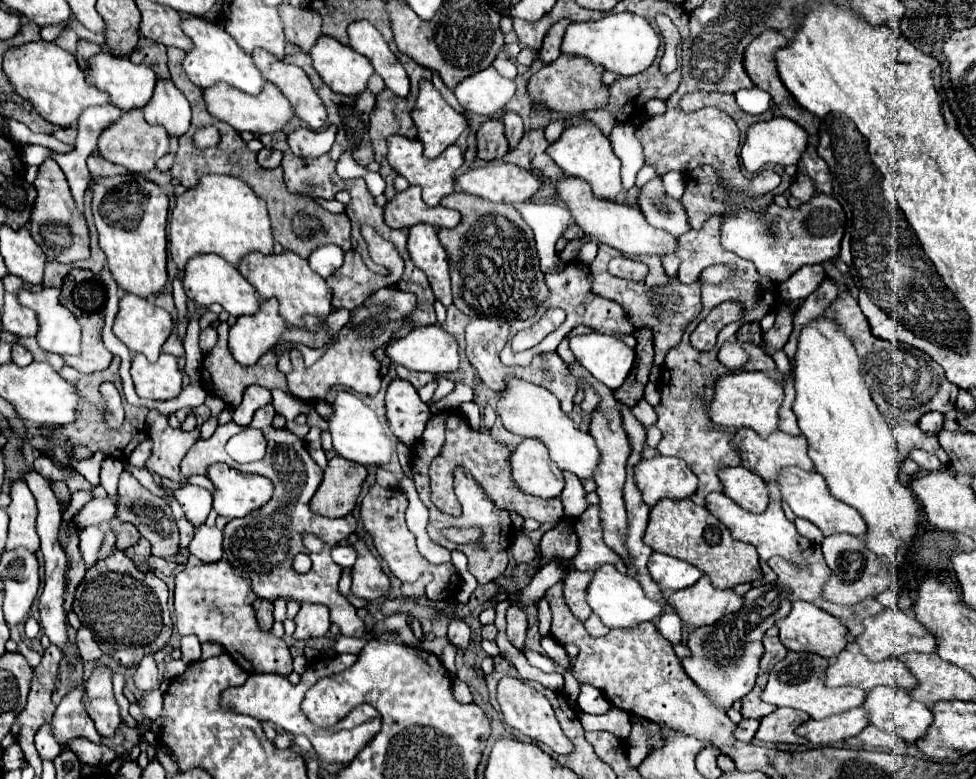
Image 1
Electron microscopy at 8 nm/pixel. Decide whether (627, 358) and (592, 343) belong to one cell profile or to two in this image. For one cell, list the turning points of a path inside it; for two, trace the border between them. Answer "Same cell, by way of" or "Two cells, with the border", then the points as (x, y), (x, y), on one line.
Same cell, by way of (610, 352)

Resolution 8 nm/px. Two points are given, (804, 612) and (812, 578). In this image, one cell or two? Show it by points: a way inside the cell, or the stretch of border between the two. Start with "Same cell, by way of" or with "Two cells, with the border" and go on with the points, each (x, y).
Two cells, with the border (776, 625), (779, 620), (789, 615), (795, 602), (805, 601), (811, 604), (816, 603), (821, 610), (838, 618), (841, 624), (848, 630), (850, 638)

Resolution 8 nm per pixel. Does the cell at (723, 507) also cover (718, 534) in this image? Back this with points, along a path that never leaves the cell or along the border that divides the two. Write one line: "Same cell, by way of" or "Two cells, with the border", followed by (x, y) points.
Two cells, with the border (705, 506), (719, 522), (722, 522), (729, 529), (731, 536), (735, 540), (752, 544), (757, 549), (762, 570), (762, 580), (750, 583)

